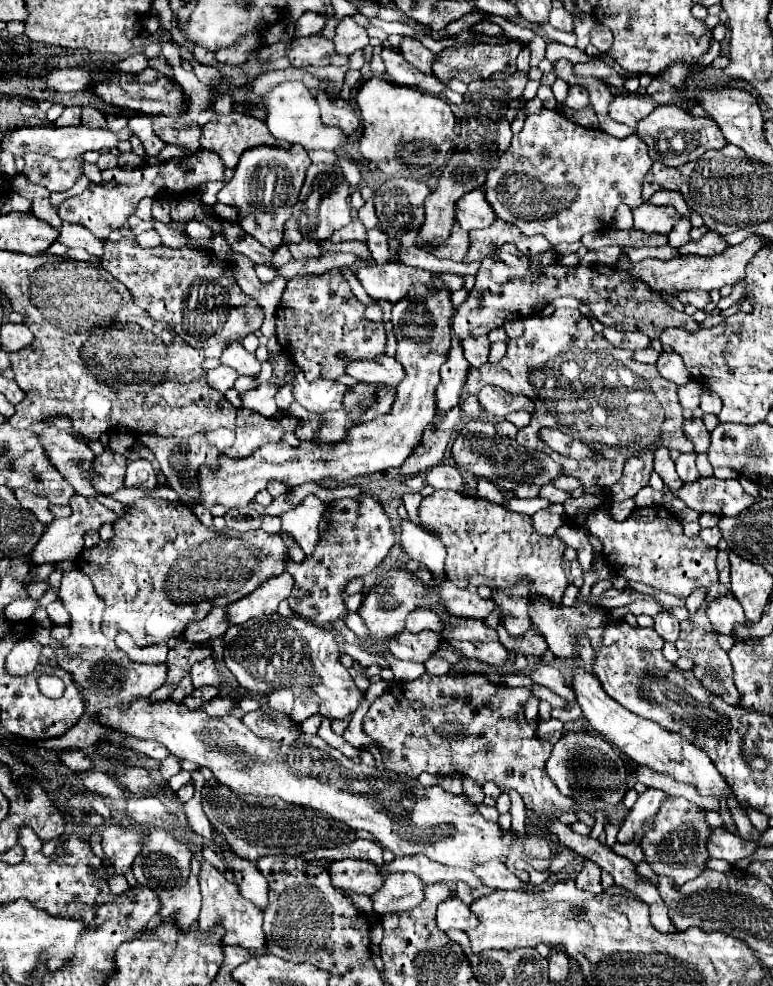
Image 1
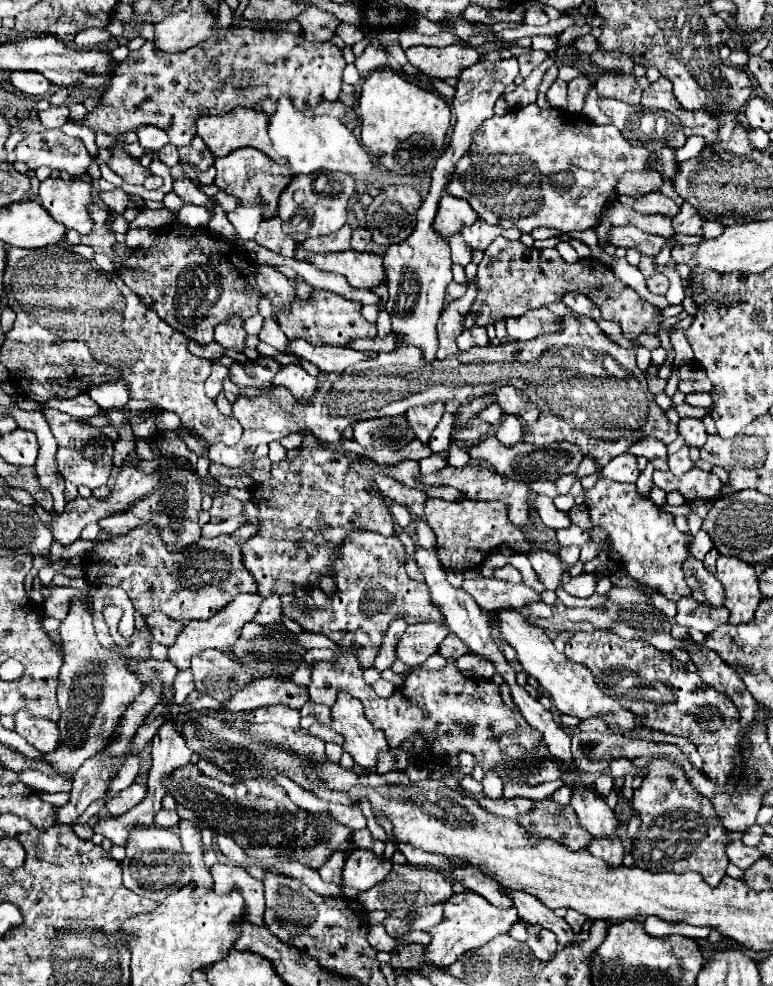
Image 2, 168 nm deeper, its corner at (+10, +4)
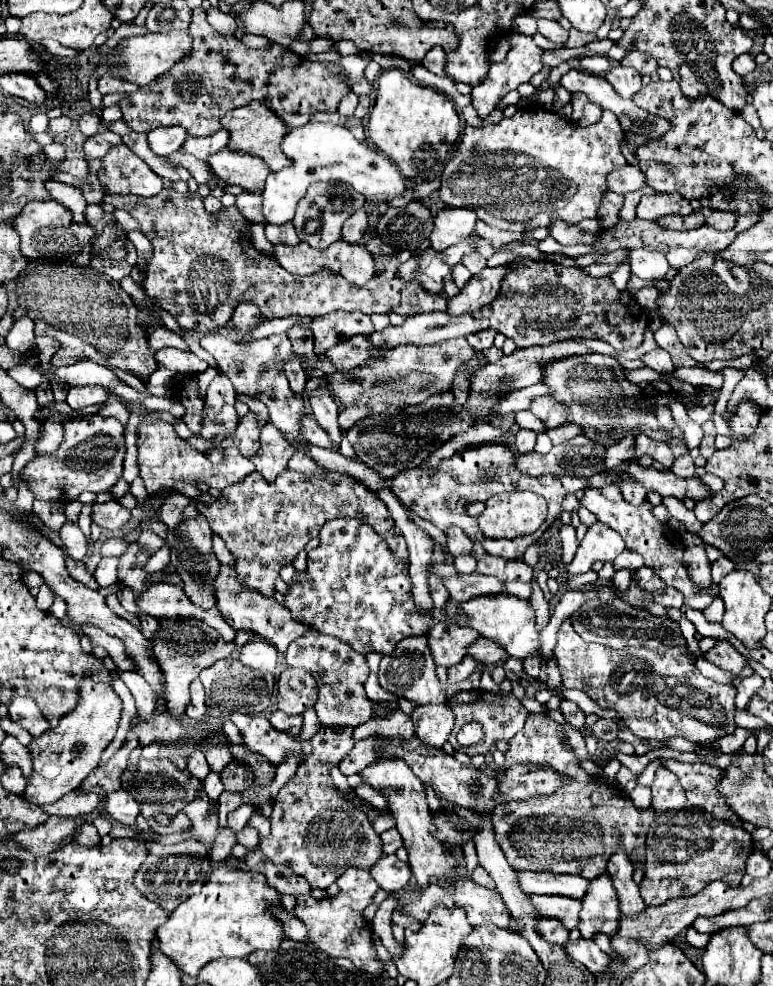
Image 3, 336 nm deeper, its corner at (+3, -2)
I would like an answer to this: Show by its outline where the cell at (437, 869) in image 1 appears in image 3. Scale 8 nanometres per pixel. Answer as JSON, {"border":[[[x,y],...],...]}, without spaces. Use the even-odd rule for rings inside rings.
{"border":[[[529,895],[539,917],[559,919],[567,929],[579,927],[579,901],[563,895]]]}

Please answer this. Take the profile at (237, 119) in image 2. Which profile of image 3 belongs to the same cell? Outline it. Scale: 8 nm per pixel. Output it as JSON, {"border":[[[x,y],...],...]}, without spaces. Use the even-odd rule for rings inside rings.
{"border":[[[249,103],[245,107],[237,107],[235,111],[229,111],[221,119],[221,123],[231,133],[229,147],[233,151],[243,151],[243,153],[261,157],[271,171],[279,171],[291,163],[281,151],[281,139],[287,135],[289,127],[279,119],[279,115],[275,115],[275,111],[271,111],[269,107],[263,107],[263,103]]]}

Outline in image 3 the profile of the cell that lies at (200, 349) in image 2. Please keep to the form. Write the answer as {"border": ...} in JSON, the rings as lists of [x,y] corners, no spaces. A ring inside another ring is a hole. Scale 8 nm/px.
{"border":[[[157,329],[157,331],[151,331],[151,335],[147,337],[147,341],[149,341],[149,345],[153,347],[153,351],[159,351],[159,349],[163,349],[163,347],[177,347],[177,349],[183,349],[183,351],[189,351],[189,347],[185,345],[185,341],[179,337],[179,335],[175,335],[173,331],[169,331],[169,329]]]}

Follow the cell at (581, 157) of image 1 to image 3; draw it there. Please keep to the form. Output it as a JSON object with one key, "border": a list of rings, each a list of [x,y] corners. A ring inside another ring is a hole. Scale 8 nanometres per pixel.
{"border":[[[521,109],[513,117],[503,119],[503,123],[499,125],[489,127],[467,125],[455,155],[443,169],[439,197],[445,205],[473,209],[481,221],[503,231],[511,231],[511,225],[513,227],[519,225],[519,221],[515,221],[519,201],[521,203],[539,201],[541,209],[551,221],[565,219],[567,223],[573,225],[583,219],[595,219],[601,195],[607,191],[605,181],[607,173],[613,171],[615,167],[627,165],[621,153],[621,143],[623,143],[623,131],[615,115],[611,115],[611,111],[603,111],[603,117],[589,127],[571,123],[565,117],[555,115],[553,111],[547,109]]]}

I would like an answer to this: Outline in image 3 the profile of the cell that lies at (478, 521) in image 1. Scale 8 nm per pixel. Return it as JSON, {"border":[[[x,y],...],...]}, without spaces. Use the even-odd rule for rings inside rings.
{"border":[[[499,493],[487,501],[483,515],[479,515],[479,529],[493,539],[511,539],[509,535],[538,529],[546,515],[547,501],[537,493]]]}

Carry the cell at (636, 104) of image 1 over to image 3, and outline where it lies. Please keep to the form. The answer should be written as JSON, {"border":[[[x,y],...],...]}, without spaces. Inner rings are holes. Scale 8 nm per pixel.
{"border":[[[613,65],[613,67],[607,71],[605,79],[607,79],[607,81],[613,85],[613,89],[615,89],[621,97],[625,97],[625,99],[633,99],[633,95],[643,87],[643,85],[641,85],[641,75],[639,75],[635,69],[623,67],[623,65]]]}

